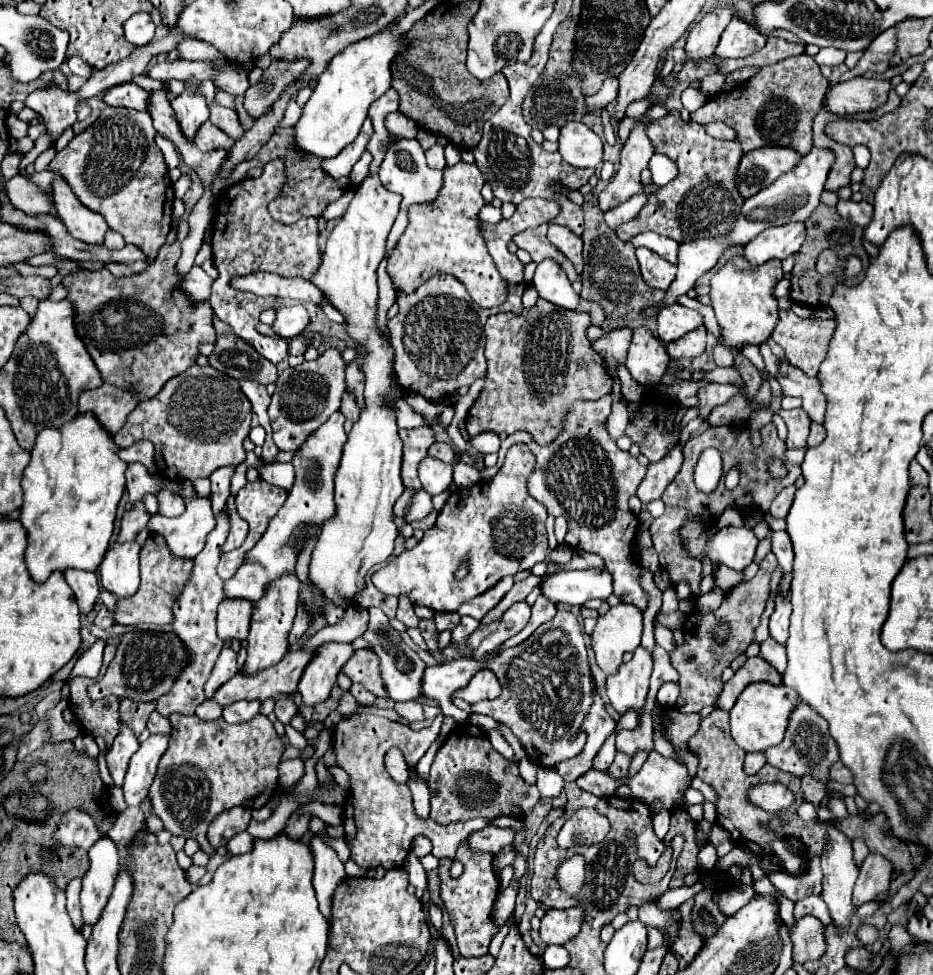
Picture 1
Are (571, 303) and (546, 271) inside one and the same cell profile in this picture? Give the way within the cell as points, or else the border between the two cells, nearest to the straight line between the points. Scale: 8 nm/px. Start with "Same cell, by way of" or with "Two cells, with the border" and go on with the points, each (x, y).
Same cell, by way of (560, 287)

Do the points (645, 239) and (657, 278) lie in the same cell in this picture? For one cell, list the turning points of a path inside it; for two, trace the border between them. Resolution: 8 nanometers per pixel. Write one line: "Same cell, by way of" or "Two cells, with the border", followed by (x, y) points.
Two cells, with the border (636, 248), (646, 247), (647, 249), (653, 251), (653, 253), (658, 253), (665, 261), (669, 261), (669, 263), (676, 265)

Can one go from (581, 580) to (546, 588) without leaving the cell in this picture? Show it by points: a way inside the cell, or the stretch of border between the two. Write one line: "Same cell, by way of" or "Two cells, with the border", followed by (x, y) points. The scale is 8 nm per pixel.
Same cell, by way of (561, 586)

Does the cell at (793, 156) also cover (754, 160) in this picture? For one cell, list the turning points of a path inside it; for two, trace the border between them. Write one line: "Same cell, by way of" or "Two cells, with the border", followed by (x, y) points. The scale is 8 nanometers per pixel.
Same cell, by way of (773, 154)

